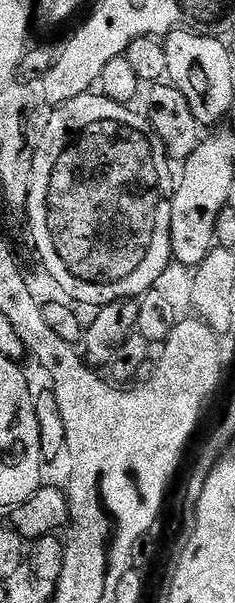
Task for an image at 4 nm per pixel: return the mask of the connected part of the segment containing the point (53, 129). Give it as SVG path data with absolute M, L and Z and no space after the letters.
M88 92L82 97L57 106L46 122L46 129L37 138L34 162L32 163L32 187L30 188L30 198L26 204L25 216L30 217L30 233L34 236L34 245L38 248L39 259L42 260L40 261L41 268L51 273L59 290L62 293L66 292L71 297L71 299L69 298L71 302L79 301L82 305L101 307L113 301L123 301L126 297L141 298L142 294L147 293L160 279L158 269L166 269L172 265L170 212L173 203L170 199L162 201L162 193L158 190L158 184L161 183L162 177L153 169L154 157L152 154L146 153L146 141L142 138L143 118L141 121L140 118L133 117L129 113L130 111L125 105L118 105L104 96Z

